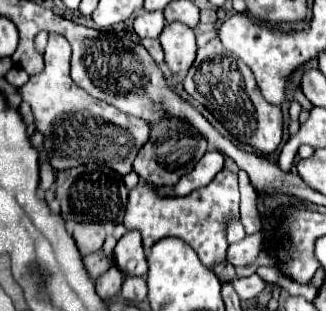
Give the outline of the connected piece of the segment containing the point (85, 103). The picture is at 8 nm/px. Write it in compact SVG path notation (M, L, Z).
M50 33L48 47L44 51L44 71L32 75L18 93L32 107L36 131L44 135L44 147L50 165L56 171L72 169L94 159L104 161L120 175L128 175L136 153L148 141L150 127L146 121L118 113L116 107L92 99L86 91L74 85L70 77L70 45L62 35Z

